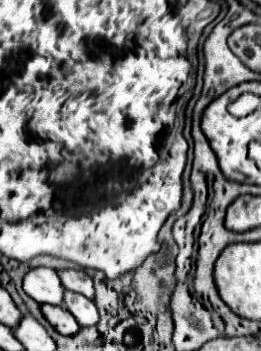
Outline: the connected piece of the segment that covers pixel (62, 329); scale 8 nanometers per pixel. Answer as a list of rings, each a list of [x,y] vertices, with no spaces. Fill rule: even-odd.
[[[40,304],[40,310],[44,314],[44,318],[60,332],[60,334],[76,334],[76,330],[80,328],[78,322],[72,318],[72,314],[68,314],[68,310],[60,308],[60,306],[52,306],[52,304]]]

